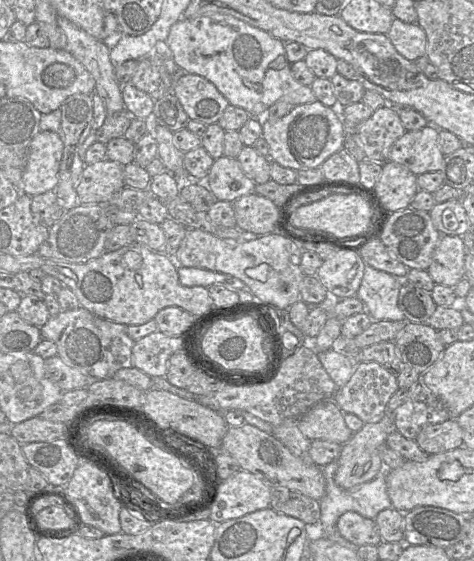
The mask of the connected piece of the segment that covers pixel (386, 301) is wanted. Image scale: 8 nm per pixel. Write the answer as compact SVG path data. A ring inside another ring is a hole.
M366 265L356 296L364 303L365 311L372 320L403 321L405 317L398 305L400 287L400 279L385 271Z

